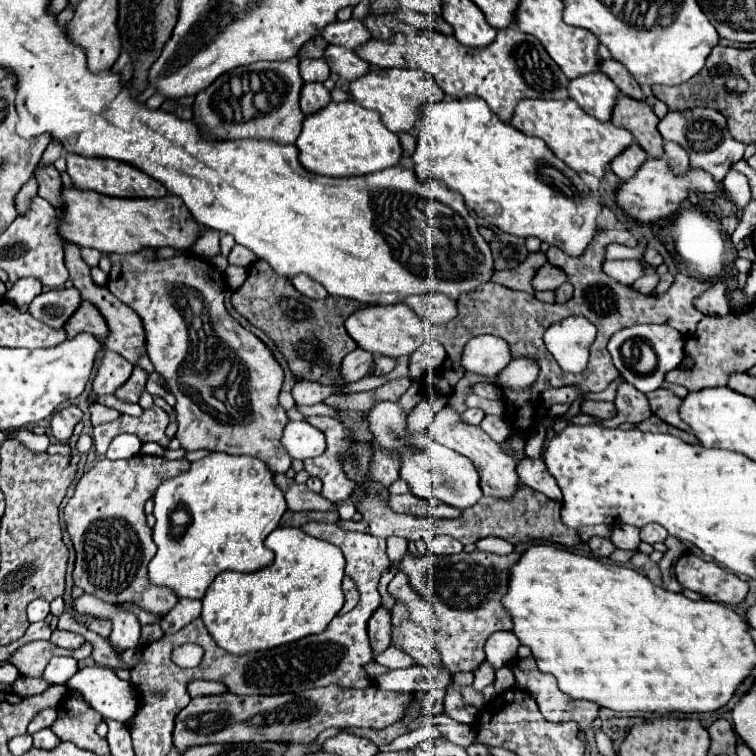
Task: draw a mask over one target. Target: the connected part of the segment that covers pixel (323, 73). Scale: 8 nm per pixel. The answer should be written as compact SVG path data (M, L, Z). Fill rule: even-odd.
M299 59L299 69L303 81L325 81L329 77L329 67L325 59Z

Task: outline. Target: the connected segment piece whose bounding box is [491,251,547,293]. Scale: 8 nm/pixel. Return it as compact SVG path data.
M539 251L539 253L531 253L527 257L527 261L523 261L521 265L517 265L515 269L511 271L493 271L493 277L491 281L495 283L501 283L505 287L511 287L511 289L517 289L517 291L525 291L525 293L535 293L531 289L531 281L533 281L533 275L537 273L537 269L541 265L547 263L547 257Z

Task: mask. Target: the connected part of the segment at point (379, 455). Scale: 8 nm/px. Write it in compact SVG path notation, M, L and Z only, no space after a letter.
M373 443L373 463L371 463L369 477L383 483L385 487L389 487L399 475L397 469L399 469L399 459L393 453L379 451L377 445Z

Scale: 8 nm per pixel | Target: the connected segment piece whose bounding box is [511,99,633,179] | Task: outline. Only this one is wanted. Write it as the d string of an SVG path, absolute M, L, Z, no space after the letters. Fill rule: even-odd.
M523 99L515 109L515 117L511 119L511 125L529 137L543 139L545 145L577 173L583 171L595 175L597 179L603 179L605 171L609 169L609 163L633 145L631 133L615 127L613 123L603 125L601 121L595 121L595 117L587 115L573 99L567 101Z

